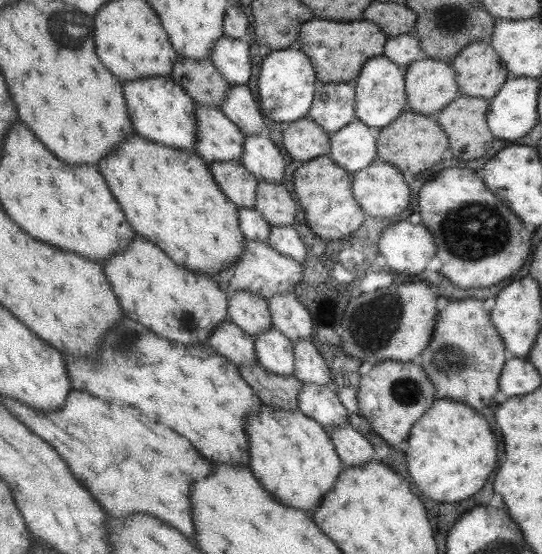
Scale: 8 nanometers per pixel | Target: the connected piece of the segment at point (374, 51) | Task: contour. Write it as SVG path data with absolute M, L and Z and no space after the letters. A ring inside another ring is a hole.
M324 19L306 21L300 27L300 51L306 57L316 76L316 81L322 83L352 83L358 77L362 64L374 57L382 56L382 49L386 35L378 29L378 25L368 21L354 21L354 23L334 23Z

